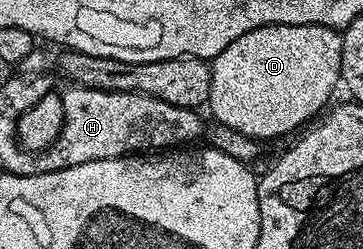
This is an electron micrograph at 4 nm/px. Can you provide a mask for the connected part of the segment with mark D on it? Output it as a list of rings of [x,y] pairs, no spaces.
[[[318,24],[259,26],[243,34],[243,38],[235,38],[227,50],[220,52],[211,61],[211,94],[207,108],[208,111],[213,111],[212,119],[223,126],[231,126],[231,130],[239,130],[239,134],[247,134],[258,142],[273,140],[288,132],[296,133],[330,103],[329,95],[336,90],[337,84],[339,88],[341,38],[342,33],[338,29]]]

